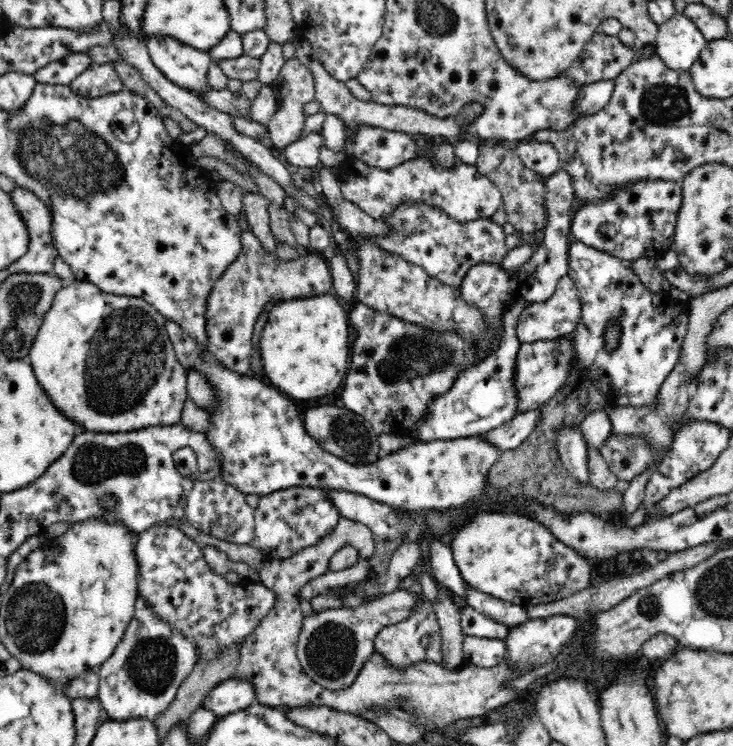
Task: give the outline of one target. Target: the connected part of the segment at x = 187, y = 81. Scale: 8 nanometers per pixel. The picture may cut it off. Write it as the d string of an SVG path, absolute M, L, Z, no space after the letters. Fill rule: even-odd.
M149 36L146 47L156 68L159 68L160 72L163 72L164 76L167 76L168 80L174 84L179 84L183 89L194 91L211 89L206 84L206 71L212 62L209 51L188 47L172 36Z

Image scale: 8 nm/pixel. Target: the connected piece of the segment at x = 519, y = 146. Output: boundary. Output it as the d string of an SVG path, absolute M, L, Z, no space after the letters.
M532 138L513 145L520 159L532 172L541 176L544 181L559 170L558 151L547 142L536 142Z

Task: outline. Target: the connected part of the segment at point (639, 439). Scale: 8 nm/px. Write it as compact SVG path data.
M610 431L599 449L620 482L628 484L644 470L656 468L670 452L673 441L674 436L665 445L656 445L646 435Z

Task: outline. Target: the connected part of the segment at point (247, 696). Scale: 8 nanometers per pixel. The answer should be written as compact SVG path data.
M238 675L219 682L206 700L202 702L202 707L214 711L219 718L238 712L257 704L256 687L250 679Z

